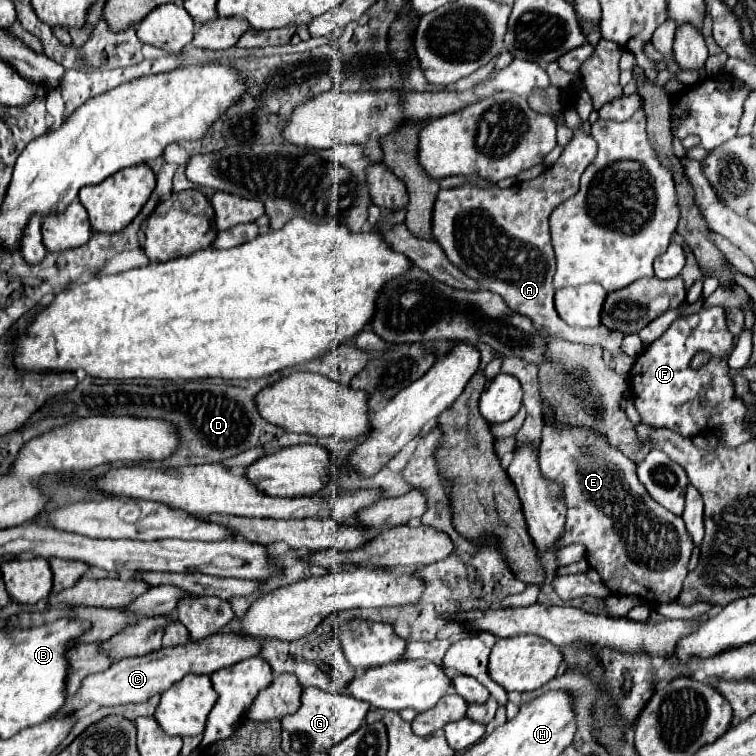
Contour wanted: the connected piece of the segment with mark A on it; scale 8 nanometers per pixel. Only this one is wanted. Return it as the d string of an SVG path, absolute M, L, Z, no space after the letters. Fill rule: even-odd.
M575 132L573 140L561 152L559 160L533 180L517 182L509 188L475 188L465 184L451 190L439 190L433 206L431 230L433 238L441 244L447 258L463 274L477 280L481 288L501 294L509 308L529 316L535 324L541 324L541 328L545 328L545 332L549 332L549 336L553 338L563 338L567 342L577 344L603 346L615 360L615 372L627 374L633 366L633 358L621 350L623 334L619 330L613 332L603 326L589 330L569 328L559 318L553 306L555 252L547 218L557 204L577 192L579 178L595 156L595 140L591 136Z

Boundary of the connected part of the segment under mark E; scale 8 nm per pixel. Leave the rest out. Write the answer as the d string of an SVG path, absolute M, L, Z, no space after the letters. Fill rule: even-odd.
M551 404L543 406L543 436L539 446L539 466L541 474L563 486L563 502L567 504L567 520L557 548L569 544L583 544L587 548L587 562L593 570L599 572L603 584L611 594L619 596L639 596L645 602L673 602L677 600L683 580L689 572L689 558L693 552L691 534L685 528L681 516L675 516L667 508L661 508L645 486L637 478L637 464L627 458L617 446L609 444L607 436L595 428L585 426L567 426L557 428L555 408Z

